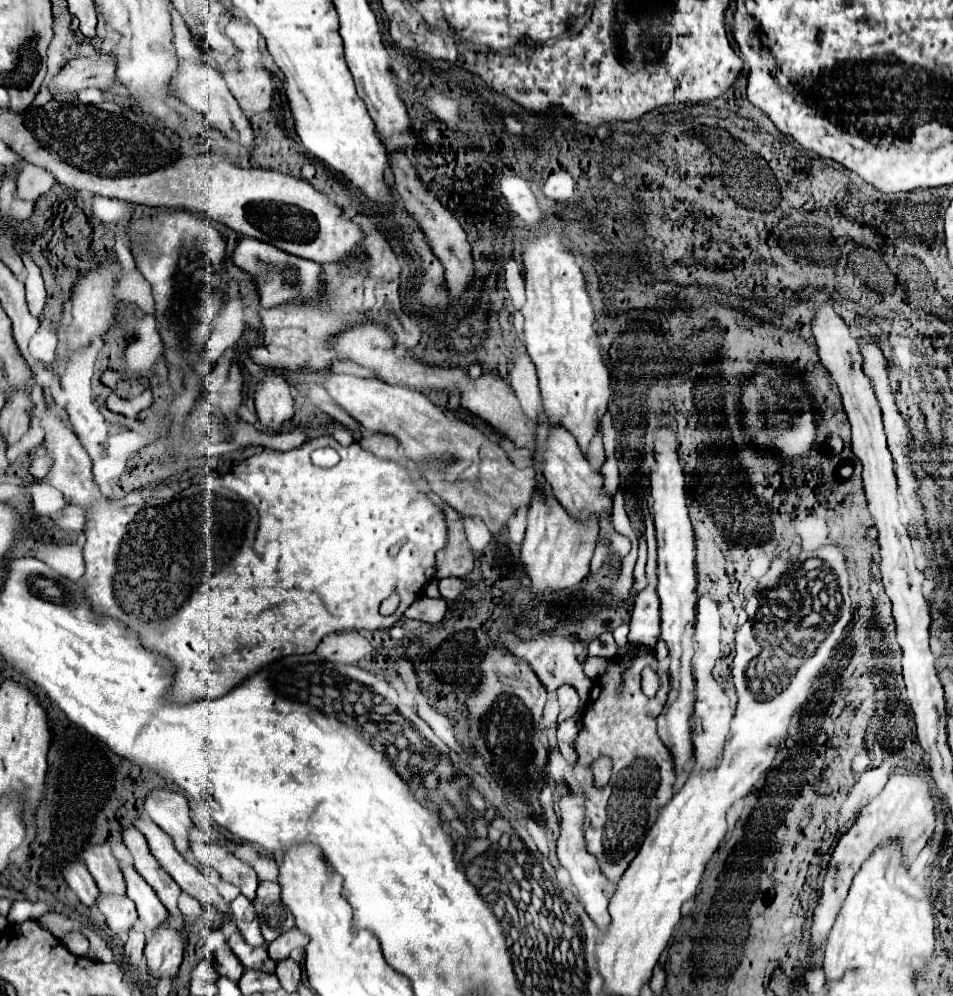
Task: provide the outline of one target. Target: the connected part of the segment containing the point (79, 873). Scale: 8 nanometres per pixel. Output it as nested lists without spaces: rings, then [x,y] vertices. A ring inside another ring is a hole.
[[[71,862],[69,866],[65,866],[63,876],[65,876],[69,888],[77,894],[77,898],[85,906],[95,906],[95,902],[99,898],[99,888],[95,886],[95,882],[83,862]]]

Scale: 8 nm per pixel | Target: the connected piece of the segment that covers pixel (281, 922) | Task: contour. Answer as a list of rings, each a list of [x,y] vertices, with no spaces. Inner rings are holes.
[[[259,882],[253,906],[257,910],[257,916],[261,922],[261,932],[263,932],[263,938],[267,944],[273,942],[279,934],[293,930],[295,918],[283,906],[277,882]]]

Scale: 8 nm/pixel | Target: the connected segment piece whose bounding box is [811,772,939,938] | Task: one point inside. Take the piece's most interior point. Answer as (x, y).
(904, 809)

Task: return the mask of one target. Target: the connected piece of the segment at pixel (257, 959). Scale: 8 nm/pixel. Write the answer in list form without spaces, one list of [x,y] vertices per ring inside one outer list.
[[[239,932],[231,934],[229,946],[231,946],[231,950],[235,952],[235,956],[241,960],[241,964],[245,968],[249,968],[249,970],[263,970],[263,972],[275,972],[277,962],[269,958],[267,948],[263,948],[263,946],[261,948],[249,946]]]

